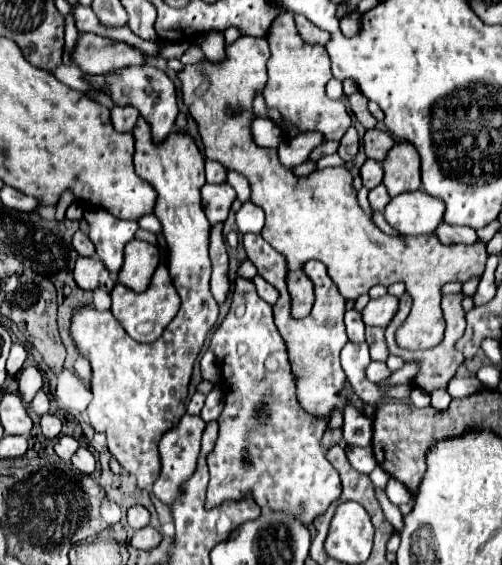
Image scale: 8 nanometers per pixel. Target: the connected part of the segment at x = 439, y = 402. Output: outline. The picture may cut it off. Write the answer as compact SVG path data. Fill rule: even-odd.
M433 390L431 394L431 404L437 410L445 410L453 398L447 394L447 390Z

